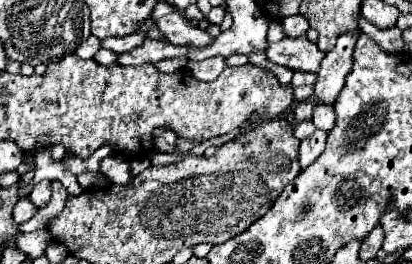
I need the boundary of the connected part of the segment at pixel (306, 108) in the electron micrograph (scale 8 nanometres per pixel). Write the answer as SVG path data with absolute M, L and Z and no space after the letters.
M302 101L302 103L298 103L296 109L294 109L294 117L296 117L296 121L312 119L312 113L314 113L314 103L312 103L312 101Z

